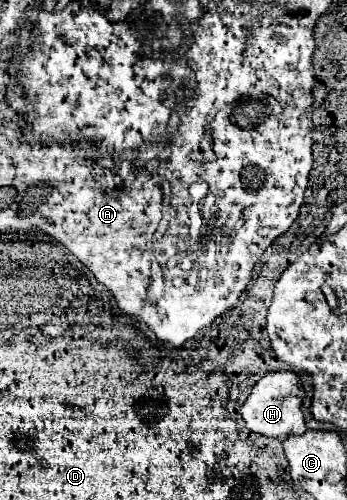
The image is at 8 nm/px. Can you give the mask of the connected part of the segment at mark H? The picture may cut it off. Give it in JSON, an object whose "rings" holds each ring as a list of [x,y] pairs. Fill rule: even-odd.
{"rings":[[[270,371],[254,385],[250,397],[240,409],[240,415],[252,433],[260,433],[266,437],[302,435],[306,431],[304,415],[300,411],[302,399],[304,399],[304,391],[294,371]]]}

